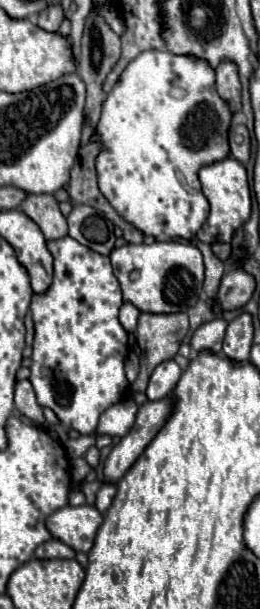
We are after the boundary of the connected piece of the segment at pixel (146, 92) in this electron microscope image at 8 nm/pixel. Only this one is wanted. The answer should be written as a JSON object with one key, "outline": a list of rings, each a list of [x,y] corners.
{"outline":[[[148,49],[128,63],[112,93],[108,93],[102,103],[96,123],[100,143],[100,153],[96,157],[98,187],[124,221],[156,241],[188,241],[208,217],[210,205],[202,195],[198,171],[230,155],[228,131],[234,117],[228,103],[220,99],[214,81],[214,69],[206,59],[176,55],[168,49]]]}

